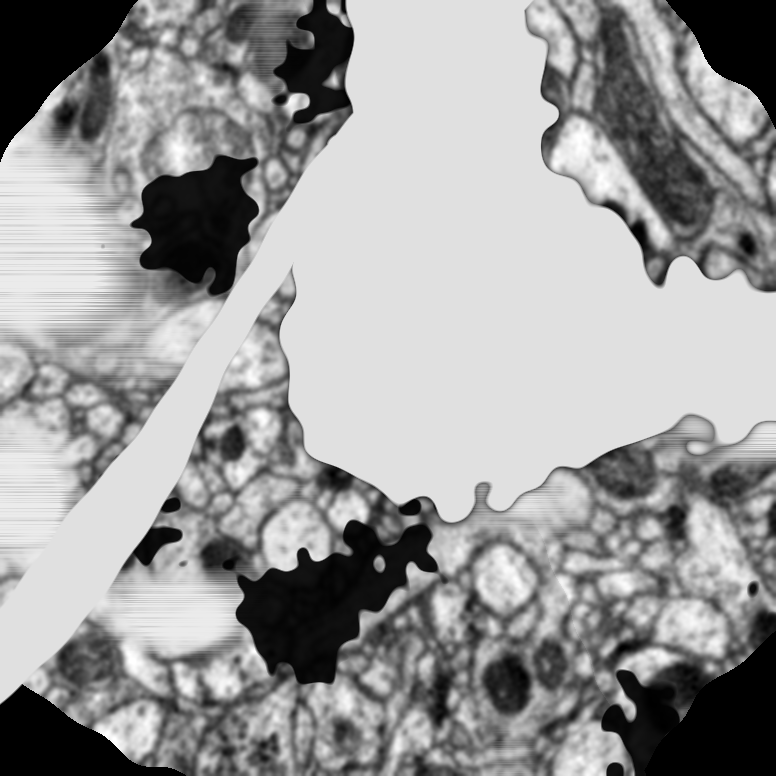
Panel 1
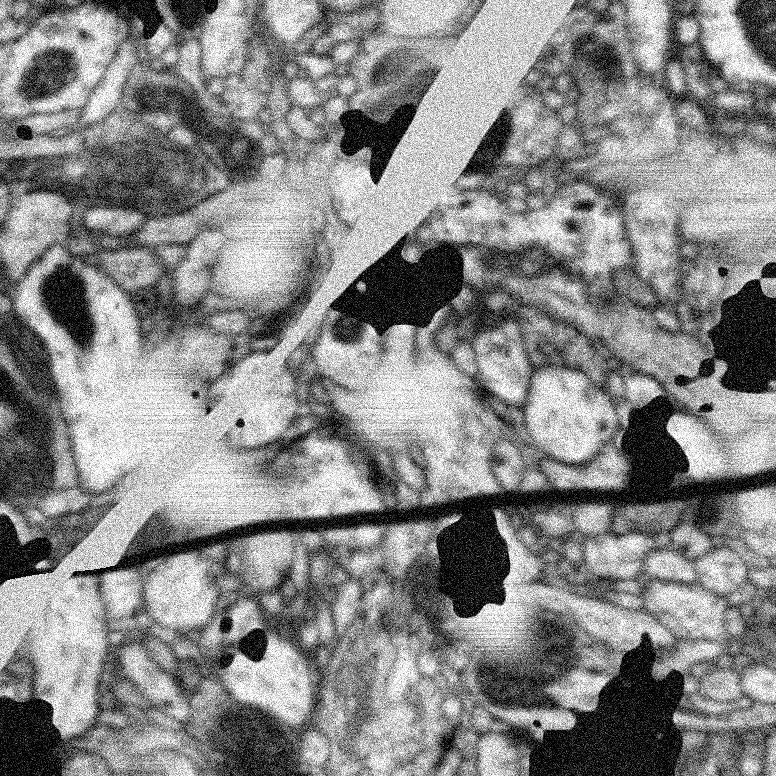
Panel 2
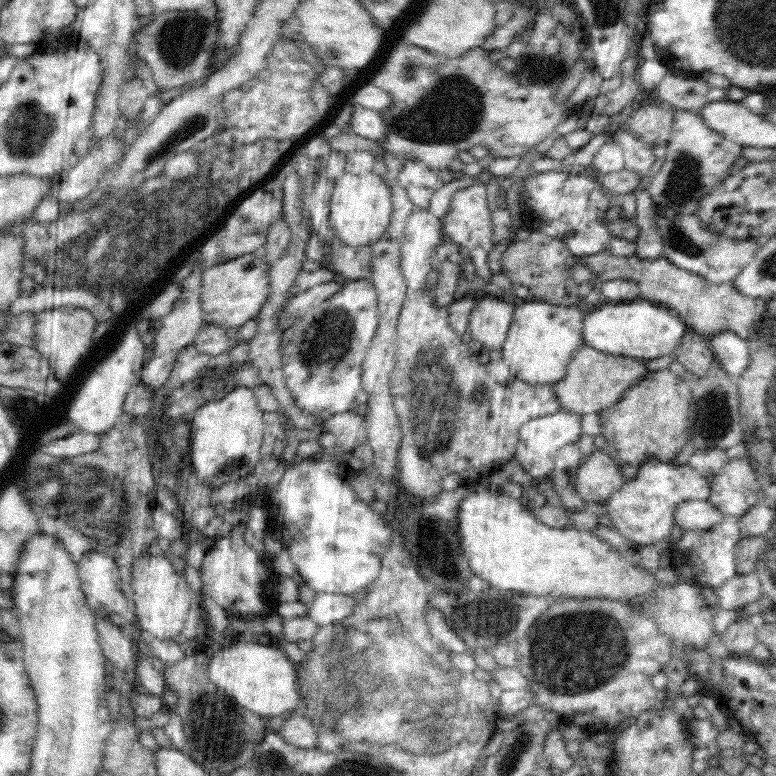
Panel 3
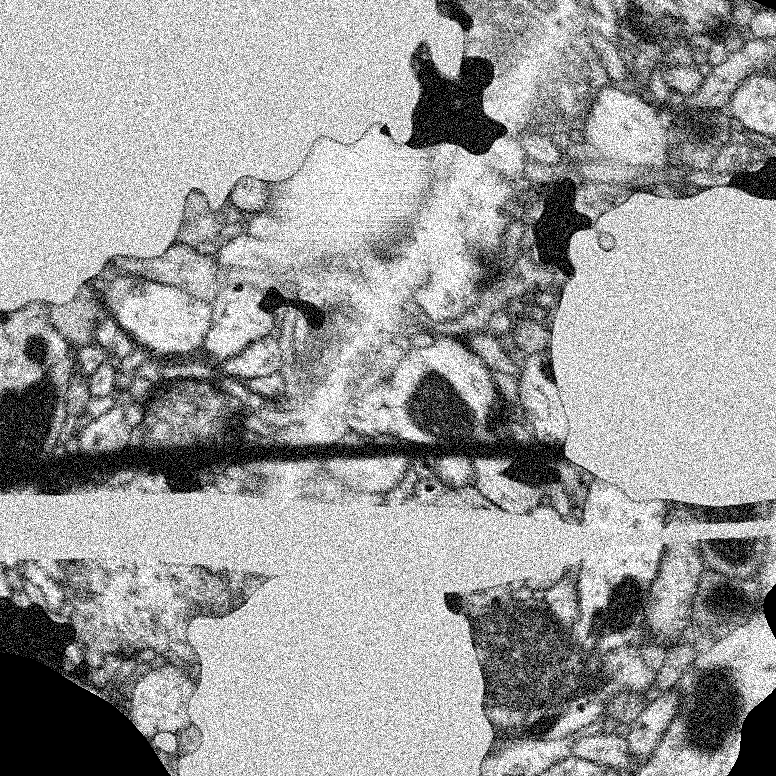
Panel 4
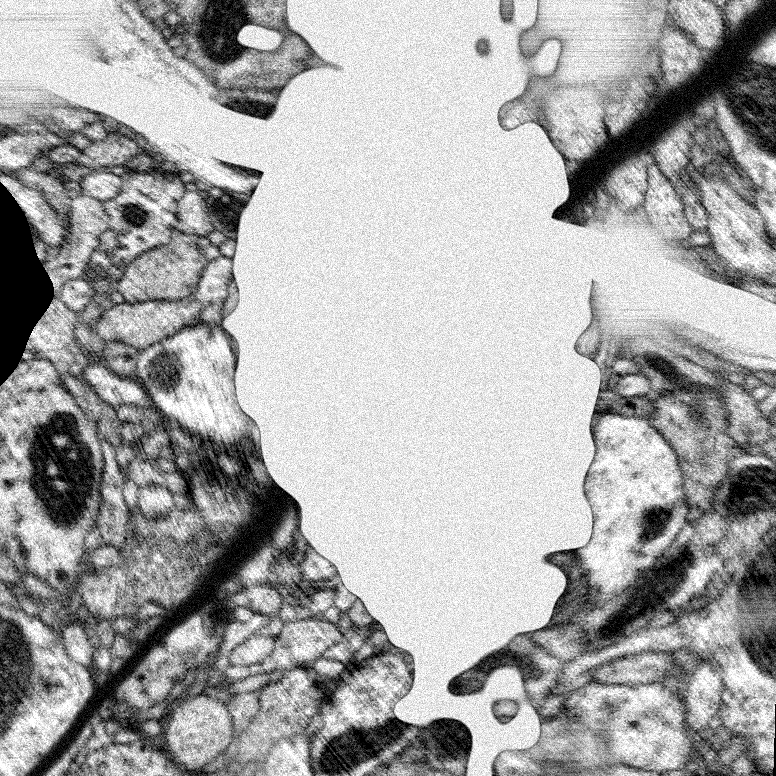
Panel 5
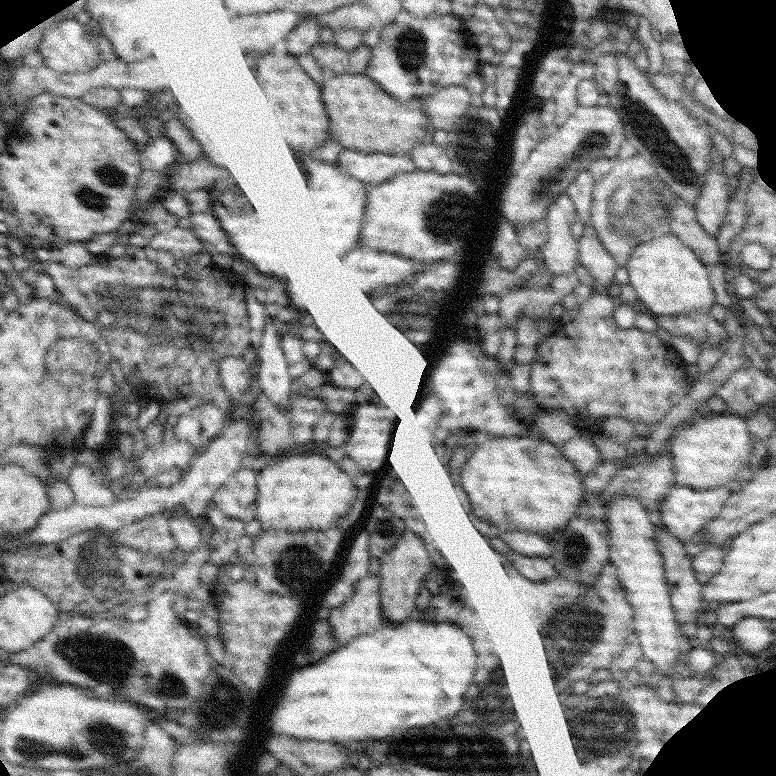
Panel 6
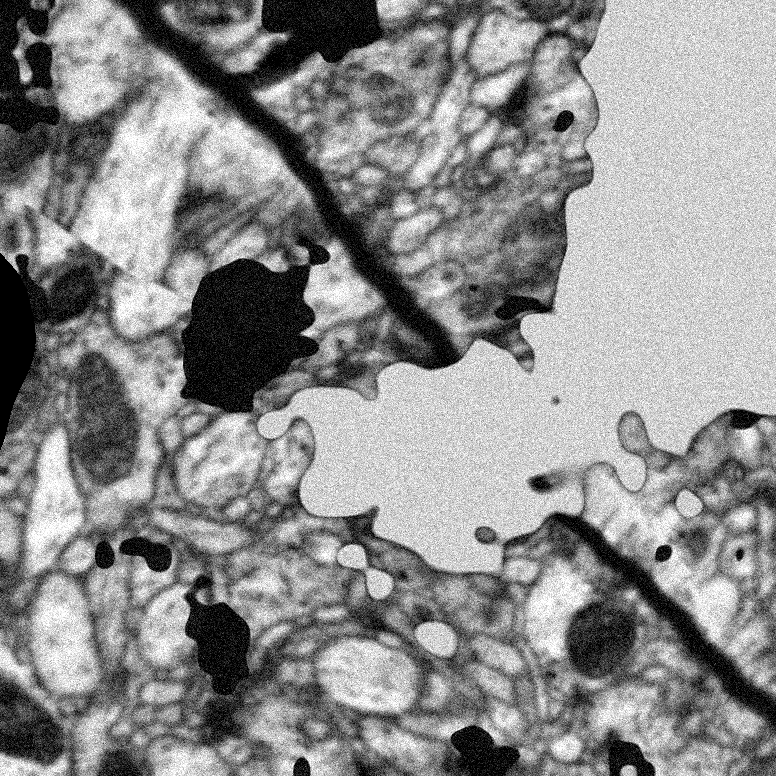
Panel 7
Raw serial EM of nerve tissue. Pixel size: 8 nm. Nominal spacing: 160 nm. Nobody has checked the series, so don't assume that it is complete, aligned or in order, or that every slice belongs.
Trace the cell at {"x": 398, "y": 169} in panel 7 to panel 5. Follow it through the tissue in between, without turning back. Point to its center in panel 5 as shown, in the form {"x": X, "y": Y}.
{"x": 300, "y": 642}

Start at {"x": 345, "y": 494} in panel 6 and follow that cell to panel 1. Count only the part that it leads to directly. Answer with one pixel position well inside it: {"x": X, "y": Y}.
{"x": 501, "y": 574}

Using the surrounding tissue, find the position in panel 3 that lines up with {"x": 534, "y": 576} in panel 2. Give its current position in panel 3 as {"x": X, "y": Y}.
{"x": 563, "y": 560}

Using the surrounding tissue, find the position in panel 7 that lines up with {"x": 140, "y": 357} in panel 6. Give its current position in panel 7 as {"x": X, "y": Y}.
{"x": 513, "y": 201}

